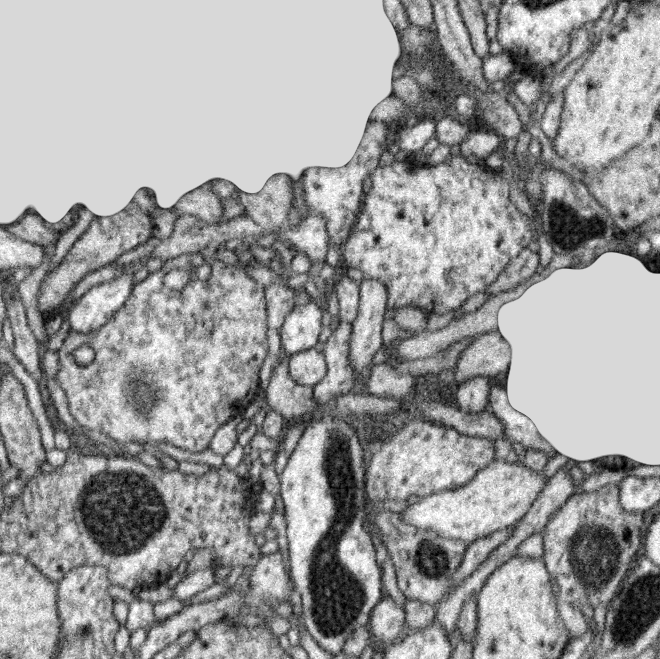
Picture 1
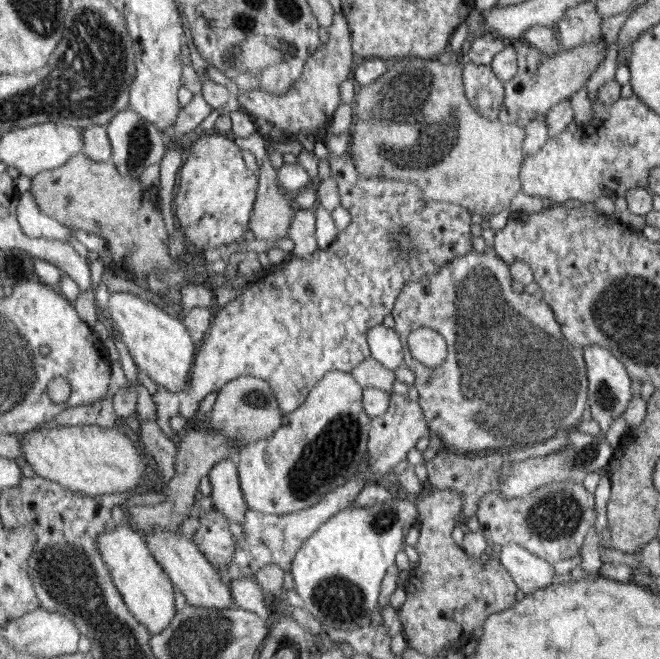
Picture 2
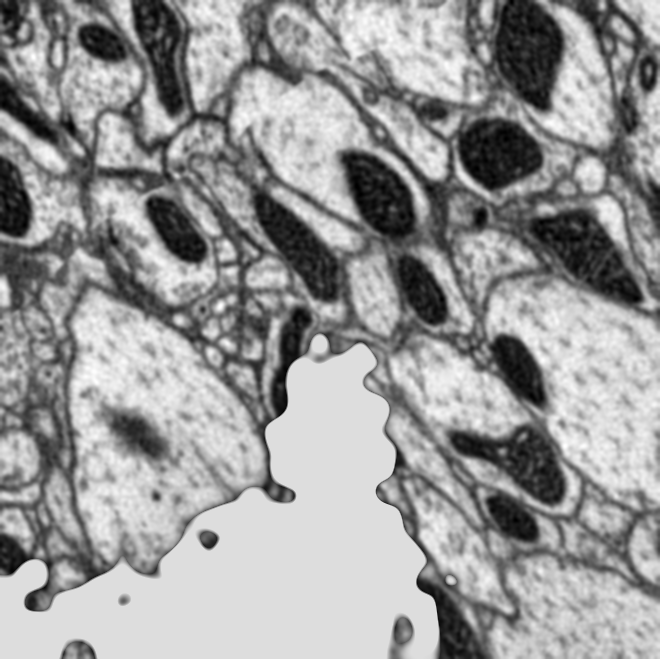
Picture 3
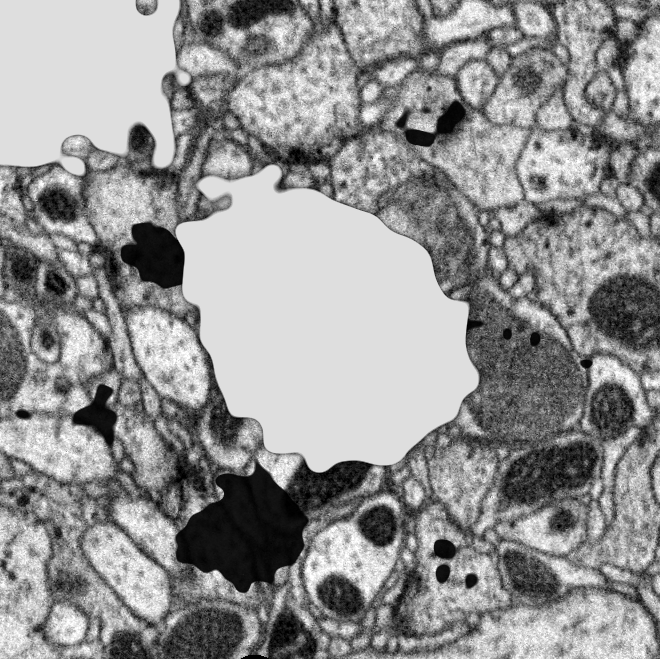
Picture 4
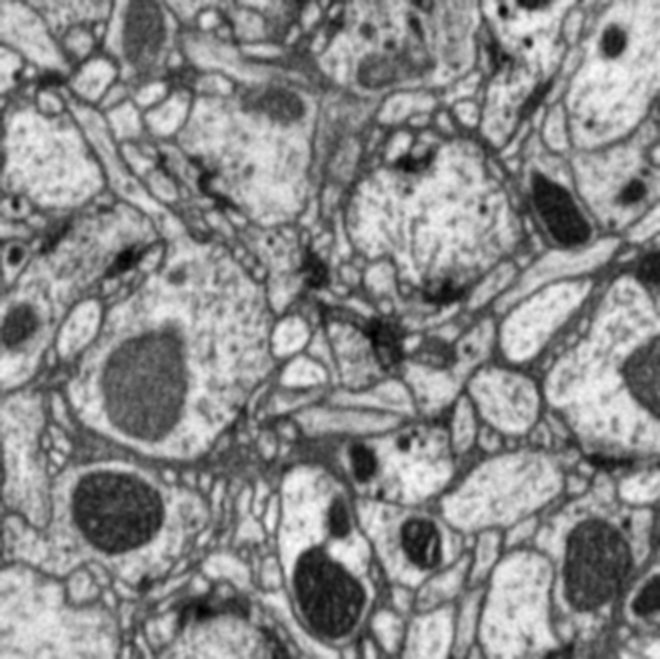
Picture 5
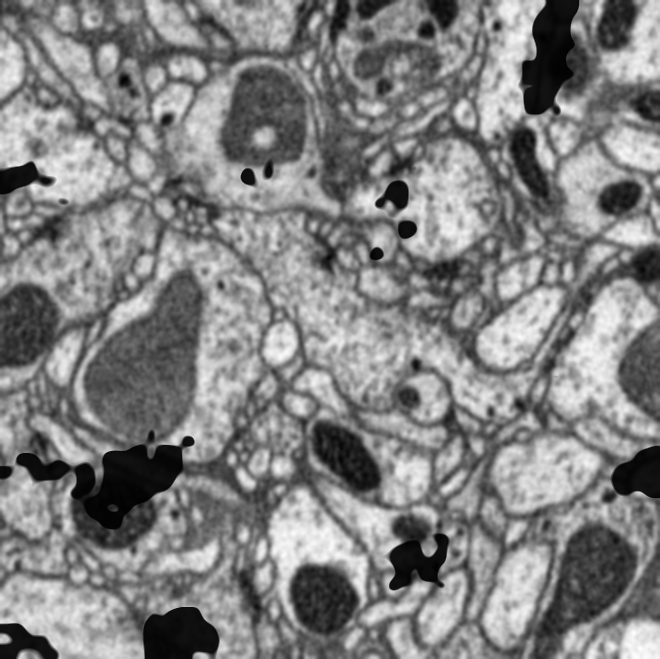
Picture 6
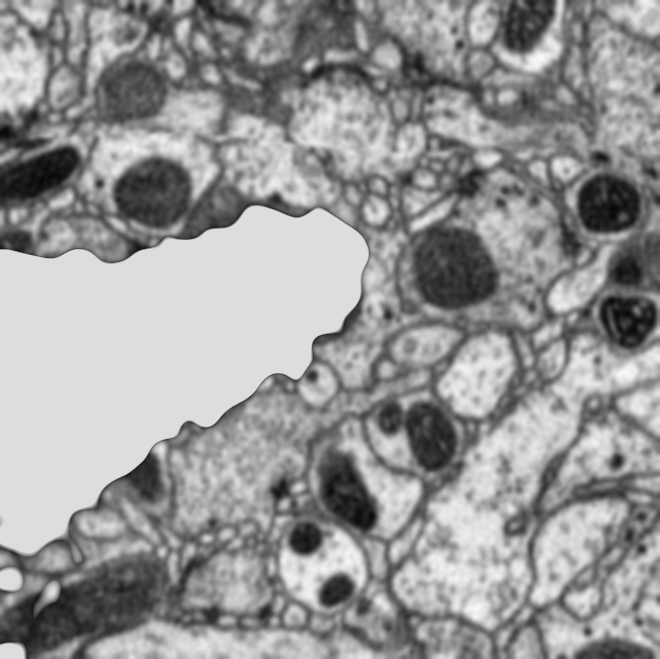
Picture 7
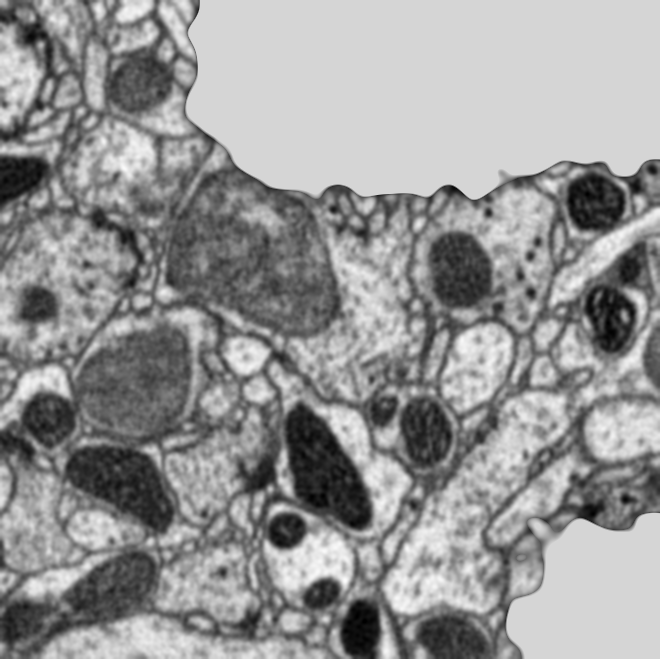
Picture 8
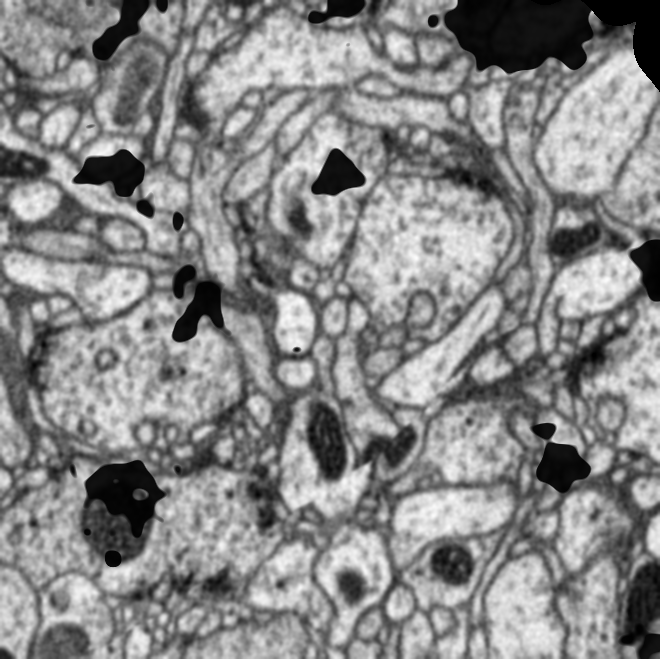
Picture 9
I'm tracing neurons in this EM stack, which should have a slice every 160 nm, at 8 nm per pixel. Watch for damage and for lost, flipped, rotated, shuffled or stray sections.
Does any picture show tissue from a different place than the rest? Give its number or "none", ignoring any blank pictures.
3

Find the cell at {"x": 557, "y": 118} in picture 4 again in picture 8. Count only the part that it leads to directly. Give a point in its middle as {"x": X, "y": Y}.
{"x": 96, "y": 58}

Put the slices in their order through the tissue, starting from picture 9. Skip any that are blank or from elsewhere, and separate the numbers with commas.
9, 1, 5, 6, 2, 4, 8, 7

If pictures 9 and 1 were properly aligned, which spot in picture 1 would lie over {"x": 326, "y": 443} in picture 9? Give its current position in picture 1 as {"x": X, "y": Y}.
{"x": 336, "y": 436}

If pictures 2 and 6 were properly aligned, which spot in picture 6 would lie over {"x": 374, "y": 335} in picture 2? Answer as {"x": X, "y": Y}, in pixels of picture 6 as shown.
{"x": 285, "y": 335}

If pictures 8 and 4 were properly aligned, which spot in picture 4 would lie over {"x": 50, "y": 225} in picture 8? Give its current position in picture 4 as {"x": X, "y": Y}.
{"x": 609, "y": 225}

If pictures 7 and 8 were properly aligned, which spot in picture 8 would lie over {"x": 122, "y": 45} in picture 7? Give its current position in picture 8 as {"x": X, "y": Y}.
{"x": 136, "y": 45}

